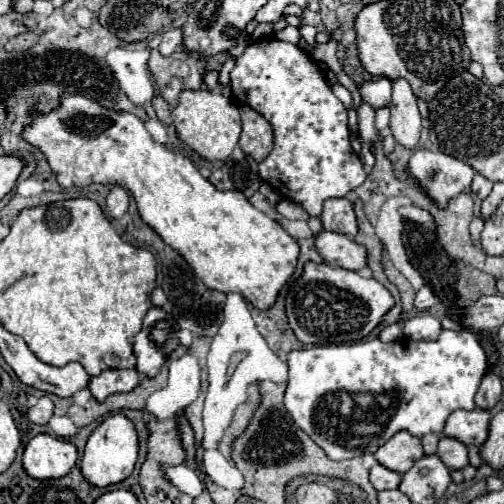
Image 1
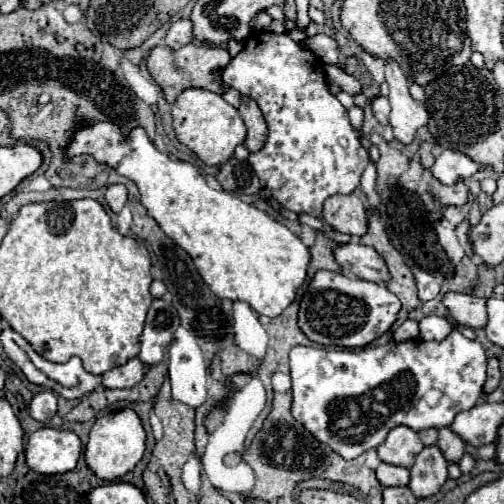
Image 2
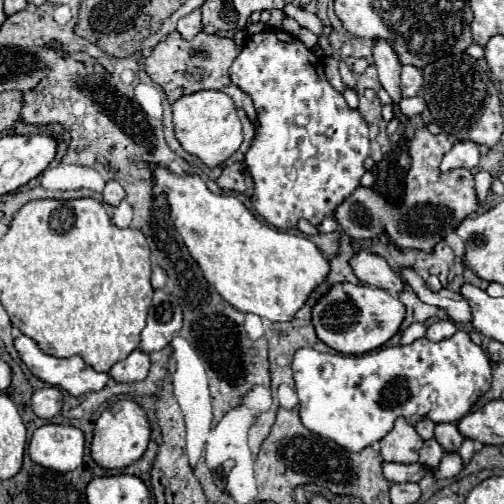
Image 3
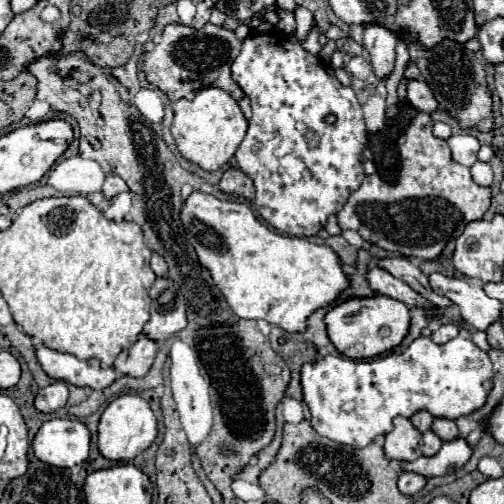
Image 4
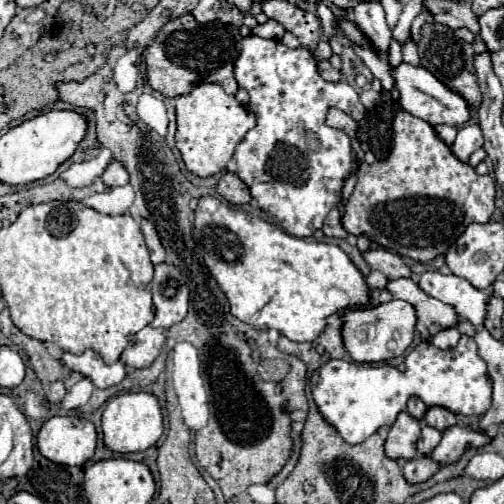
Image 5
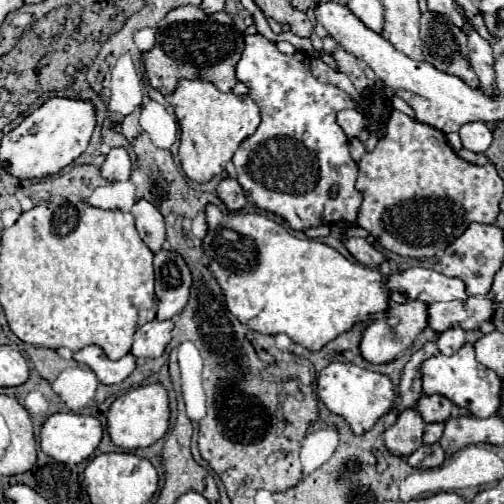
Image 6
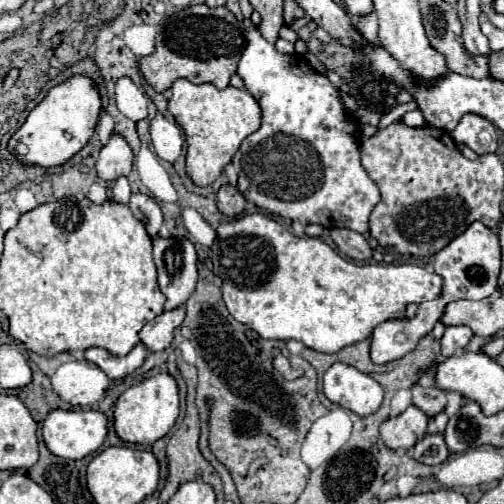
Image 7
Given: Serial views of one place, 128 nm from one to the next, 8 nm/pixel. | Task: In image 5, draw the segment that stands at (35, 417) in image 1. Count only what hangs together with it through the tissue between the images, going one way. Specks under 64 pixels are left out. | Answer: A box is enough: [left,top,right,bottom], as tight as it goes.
[46,382,66,404]

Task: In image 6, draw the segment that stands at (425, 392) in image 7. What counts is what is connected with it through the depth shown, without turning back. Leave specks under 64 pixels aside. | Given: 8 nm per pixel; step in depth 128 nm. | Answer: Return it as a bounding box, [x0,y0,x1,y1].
[416,394,454,422]

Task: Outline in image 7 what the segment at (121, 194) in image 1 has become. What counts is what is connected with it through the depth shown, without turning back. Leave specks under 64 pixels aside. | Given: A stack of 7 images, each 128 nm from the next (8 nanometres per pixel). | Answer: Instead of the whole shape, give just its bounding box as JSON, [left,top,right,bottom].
[96,134,132,182]

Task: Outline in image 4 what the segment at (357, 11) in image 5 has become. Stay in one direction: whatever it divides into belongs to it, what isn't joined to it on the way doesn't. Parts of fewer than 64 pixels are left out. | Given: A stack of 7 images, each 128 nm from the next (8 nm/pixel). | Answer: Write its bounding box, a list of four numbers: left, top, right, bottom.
[364,24,396,80]

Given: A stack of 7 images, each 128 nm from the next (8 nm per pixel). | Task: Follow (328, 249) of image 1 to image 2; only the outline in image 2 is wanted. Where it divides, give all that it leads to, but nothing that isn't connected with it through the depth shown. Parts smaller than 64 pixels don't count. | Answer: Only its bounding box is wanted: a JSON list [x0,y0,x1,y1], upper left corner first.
[334,242,390,282]

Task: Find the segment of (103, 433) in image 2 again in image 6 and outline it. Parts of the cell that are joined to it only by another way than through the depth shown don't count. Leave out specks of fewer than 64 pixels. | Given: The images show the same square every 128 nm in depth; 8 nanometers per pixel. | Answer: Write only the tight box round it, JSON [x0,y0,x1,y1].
[108,384,170,450]

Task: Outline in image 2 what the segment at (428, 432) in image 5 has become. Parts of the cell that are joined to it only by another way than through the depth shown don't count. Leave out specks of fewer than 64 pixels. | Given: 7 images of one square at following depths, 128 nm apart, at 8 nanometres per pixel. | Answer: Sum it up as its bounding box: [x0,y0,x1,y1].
[408,446,448,498]

